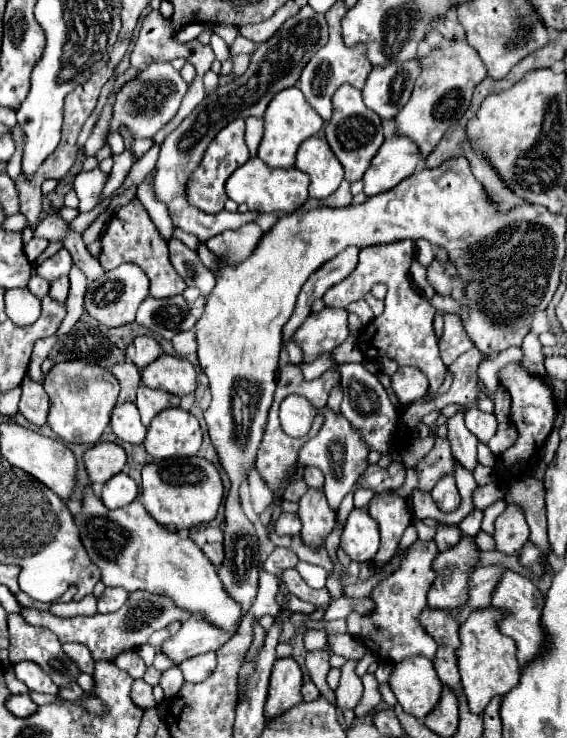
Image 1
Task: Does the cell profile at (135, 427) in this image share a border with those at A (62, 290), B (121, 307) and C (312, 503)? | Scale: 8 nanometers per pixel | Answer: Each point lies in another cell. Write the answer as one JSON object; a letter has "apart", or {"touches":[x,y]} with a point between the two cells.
{"A":"apart","B":"apart","C":"apart"}

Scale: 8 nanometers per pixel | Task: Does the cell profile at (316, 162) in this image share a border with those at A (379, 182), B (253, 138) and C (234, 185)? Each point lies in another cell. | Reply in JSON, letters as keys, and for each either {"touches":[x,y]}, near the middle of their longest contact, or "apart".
{"A":"apart","B":"apart","C":{"touches":[308,176]}}

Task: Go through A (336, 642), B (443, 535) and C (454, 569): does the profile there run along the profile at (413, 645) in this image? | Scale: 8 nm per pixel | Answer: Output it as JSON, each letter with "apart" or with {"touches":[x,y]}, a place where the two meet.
{"A":{"touches":[353,637]},"B":{"touches":[436,545]},"C":{"touches":[434,579]}}

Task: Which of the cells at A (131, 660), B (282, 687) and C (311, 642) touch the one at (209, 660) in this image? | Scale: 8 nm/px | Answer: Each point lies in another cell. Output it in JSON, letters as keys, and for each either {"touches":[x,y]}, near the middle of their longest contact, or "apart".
{"A":"apart","B":"apart","C":"apart"}

